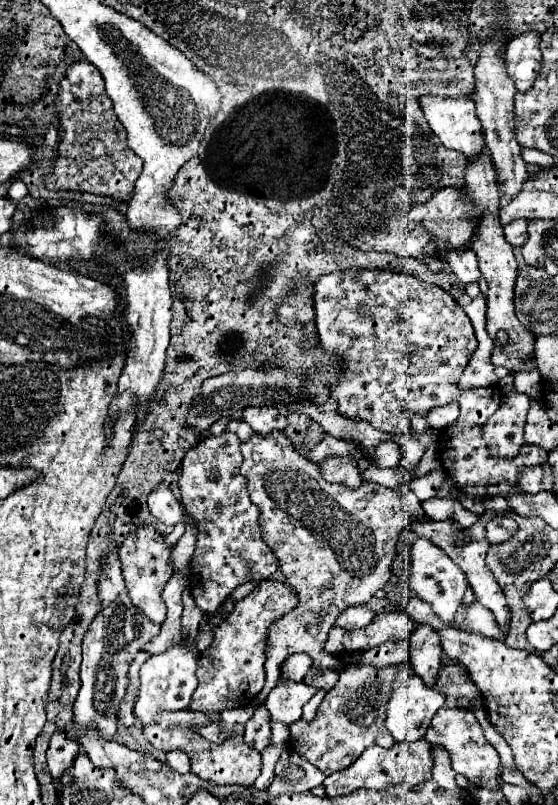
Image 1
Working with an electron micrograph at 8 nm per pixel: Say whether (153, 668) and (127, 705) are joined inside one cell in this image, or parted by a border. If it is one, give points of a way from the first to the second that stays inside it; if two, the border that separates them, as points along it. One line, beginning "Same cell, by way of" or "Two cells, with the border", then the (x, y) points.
Two cells, with the border (136, 718), (134, 713), (134, 705), (141, 685), (139, 672), (142, 668), (142, 665), (144, 665), (144, 663), (151, 656)

